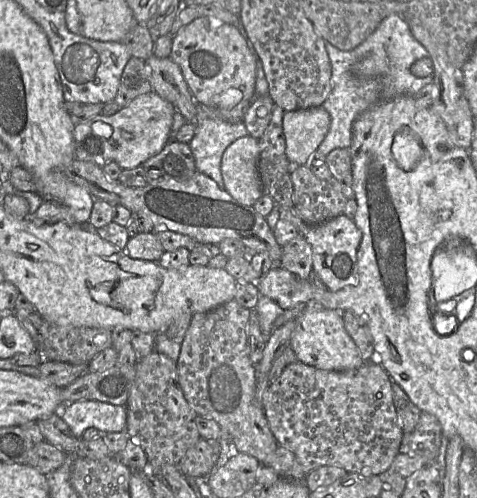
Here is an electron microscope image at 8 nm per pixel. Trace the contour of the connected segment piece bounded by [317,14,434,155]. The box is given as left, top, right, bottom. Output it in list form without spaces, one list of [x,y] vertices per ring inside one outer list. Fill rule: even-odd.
[[[397,14],[387,16],[360,45],[353,50],[342,51],[325,41],[325,48],[331,63],[331,91],[323,103],[322,107],[329,113],[331,118],[330,128],[318,147],[318,151],[323,155],[329,154],[337,148],[349,148],[352,144],[352,127],[355,120],[366,110],[374,106],[373,104],[381,98],[389,99],[394,96],[410,95],[416,96],[427,84],[434,81],[434,75],[418,78],[411,73],[412,65],[419,59],[429,56],[425,47],[415,39],[410,26]],[[386,72],[386,81],[380,79],[369,79],[373,74]]]

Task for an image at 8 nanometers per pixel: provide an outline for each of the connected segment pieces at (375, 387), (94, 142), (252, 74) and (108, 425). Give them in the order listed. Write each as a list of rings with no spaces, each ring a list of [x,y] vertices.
[[[300,361],[288,364],[280,377],[270,383],[262,406],[269,428],[278,444],[294,453],[306,474],[325,465],[339,465],[347,473],[363,476],[380,475],[399,453],[403,431],[392,396],[392,379],[377,361],[365,362],[349,371],[326,371]]]
[[[151,91],[140,95],[111,116],[101,113],[73,129],[76,160],[92,162],[99,167],[114,162],[121,169],[135,168],[158,154],[171,139],[175,106]]]
[[[200,17],[172,36],[169,58],[180,67],[198,103],[213,108],[231,109],[242,101],[253,102],[256,97],[257,54],[236,25]]]
[[[79,400],[62,407],[55,414],[64,420],[79,439],[87,428],[96,428],[101,433],[126,431],[125,406],[97,400]]]

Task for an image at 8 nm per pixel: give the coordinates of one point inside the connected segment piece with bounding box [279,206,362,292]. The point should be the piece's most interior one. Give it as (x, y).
(334, 243)

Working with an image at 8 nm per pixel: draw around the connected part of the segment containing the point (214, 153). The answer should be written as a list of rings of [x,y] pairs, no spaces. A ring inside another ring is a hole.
[[[198,113],[196,118],[196,133],[194,137],[189,142],[189,146],[194,156],[195,165],[197,171],[202,172],[203,174],[212,178],[221,189],[225,189],[224,181],[221,174],[221,160],[225,149],[238,138],[247,136],[248,131],[243,122],[239,123],[229,123],[223,120],[212,119],[207,116],[201,116],[201,119],[198,119]]]

